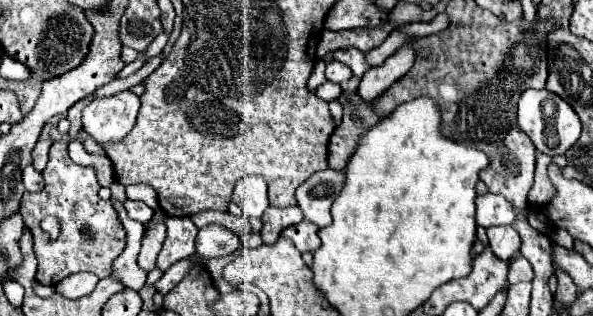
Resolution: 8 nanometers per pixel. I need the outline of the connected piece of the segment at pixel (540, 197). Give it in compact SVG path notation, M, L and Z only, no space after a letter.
M538 154L538 158L536 158L536 180L534 180L534 186L532 186L530 194L528 194L528 200L530 200L532 206L544 206L554 198L554 184L550 184L548 166L550 164L564 166L566 162L564 155L550 158L550 156Z

